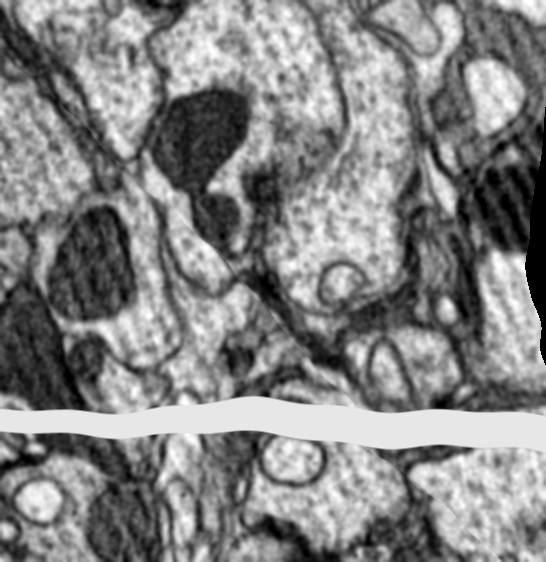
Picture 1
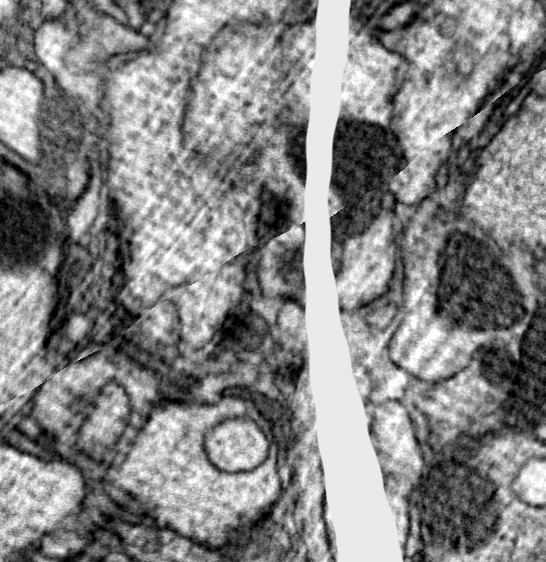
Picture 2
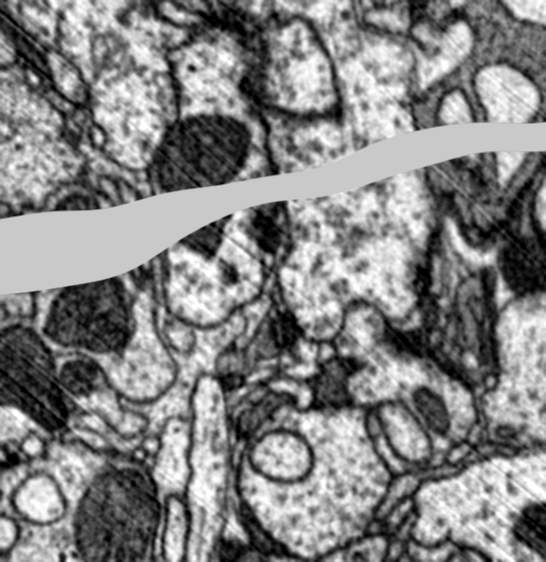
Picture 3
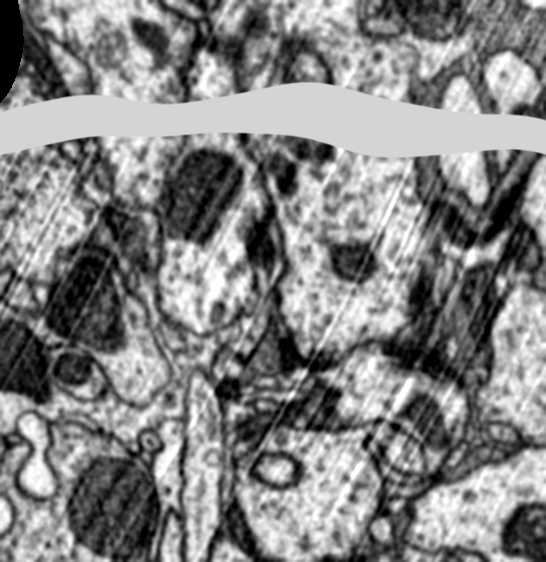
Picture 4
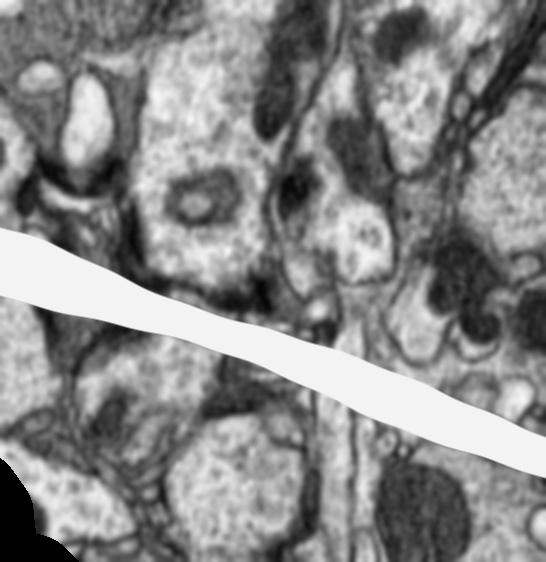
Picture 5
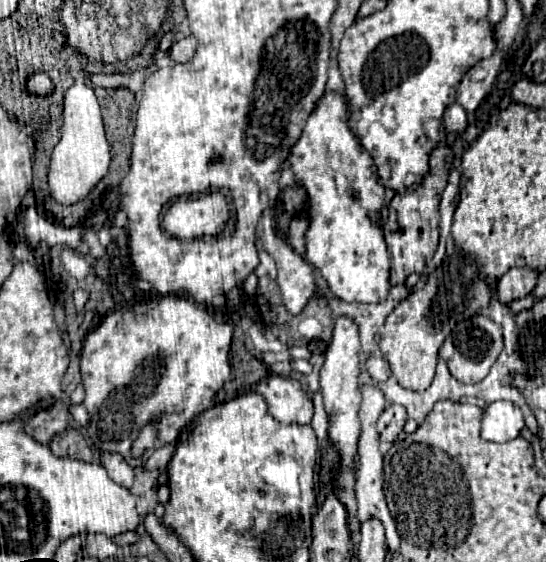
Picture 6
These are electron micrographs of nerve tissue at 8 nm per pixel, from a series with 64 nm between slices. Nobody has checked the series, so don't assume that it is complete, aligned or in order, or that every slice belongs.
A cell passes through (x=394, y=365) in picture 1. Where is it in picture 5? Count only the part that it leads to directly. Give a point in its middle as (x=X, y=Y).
(x=232, y=495)

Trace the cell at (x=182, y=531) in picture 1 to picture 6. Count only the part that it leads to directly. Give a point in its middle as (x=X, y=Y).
(x=370, y=550)

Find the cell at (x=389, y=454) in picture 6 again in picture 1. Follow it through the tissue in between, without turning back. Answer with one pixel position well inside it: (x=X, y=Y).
(x=101, y=544)

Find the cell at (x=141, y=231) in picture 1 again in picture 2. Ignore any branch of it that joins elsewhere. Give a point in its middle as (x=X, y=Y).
(x=463, y=288)

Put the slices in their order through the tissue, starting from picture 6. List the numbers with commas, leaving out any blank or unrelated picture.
6, 5, 4, 3, 2, 1

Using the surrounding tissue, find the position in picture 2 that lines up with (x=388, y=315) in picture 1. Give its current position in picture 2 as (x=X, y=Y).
(x=113, y=352)

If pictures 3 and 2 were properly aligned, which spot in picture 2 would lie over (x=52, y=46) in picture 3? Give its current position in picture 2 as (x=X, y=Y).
(x=515, y=61)

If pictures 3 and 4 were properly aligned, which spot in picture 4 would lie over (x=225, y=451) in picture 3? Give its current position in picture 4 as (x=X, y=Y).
(x=221, y=461)

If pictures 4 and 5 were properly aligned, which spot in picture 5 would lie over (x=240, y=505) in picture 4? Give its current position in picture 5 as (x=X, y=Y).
(x=297, y=499)

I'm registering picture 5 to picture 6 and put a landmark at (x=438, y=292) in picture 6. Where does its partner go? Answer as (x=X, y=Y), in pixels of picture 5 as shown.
(x=444, y=275)

